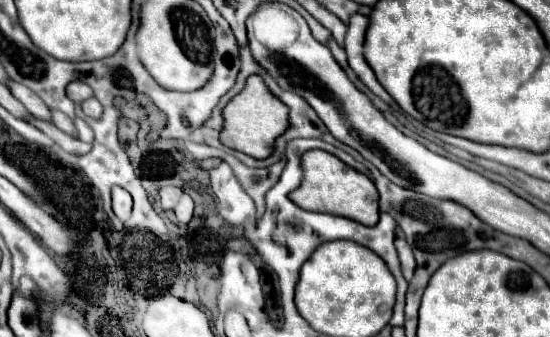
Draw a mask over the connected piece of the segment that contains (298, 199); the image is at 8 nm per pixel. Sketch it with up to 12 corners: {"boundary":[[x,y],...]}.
{"boundary":[[327,151],[303,155],[289,197],[307,211],[373,227],[373,181]]}

